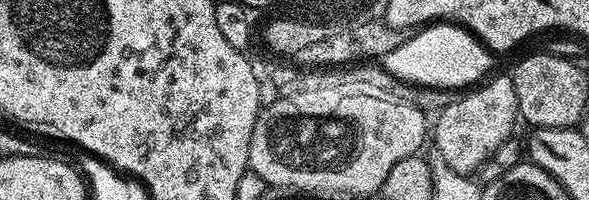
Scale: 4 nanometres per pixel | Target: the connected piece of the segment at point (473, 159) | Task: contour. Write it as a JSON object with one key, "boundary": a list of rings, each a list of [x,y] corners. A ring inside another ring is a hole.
{"boundary":[[[510,76],[484,80],[478,87],[456,96],[455,101],[437,113],[433,121],[433,141],[439,148],[442,164],[453,171],[478,174],[481,163],[512,136],[515,121],[520,120],[517,93]]]}

